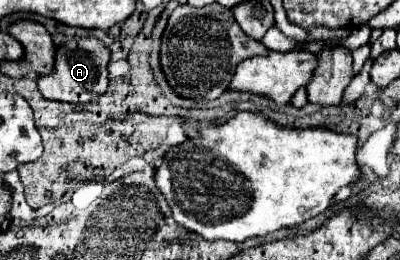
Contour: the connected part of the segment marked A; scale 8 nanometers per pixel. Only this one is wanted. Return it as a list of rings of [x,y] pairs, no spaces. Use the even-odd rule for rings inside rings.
[[[73,37],[55,51],[55,65],[49,75],[37,77],[37,87],[45,99],[55,101],[69,101],[69,103],[85,103],[93,101],[99,93],[107,89],[107,65],[109,65],[111,51],[105,43],[97,37]]]

